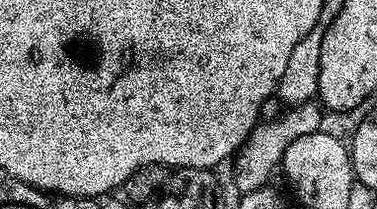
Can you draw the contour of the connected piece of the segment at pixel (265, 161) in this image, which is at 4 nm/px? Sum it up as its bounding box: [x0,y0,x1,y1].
[234,100,322,192]

